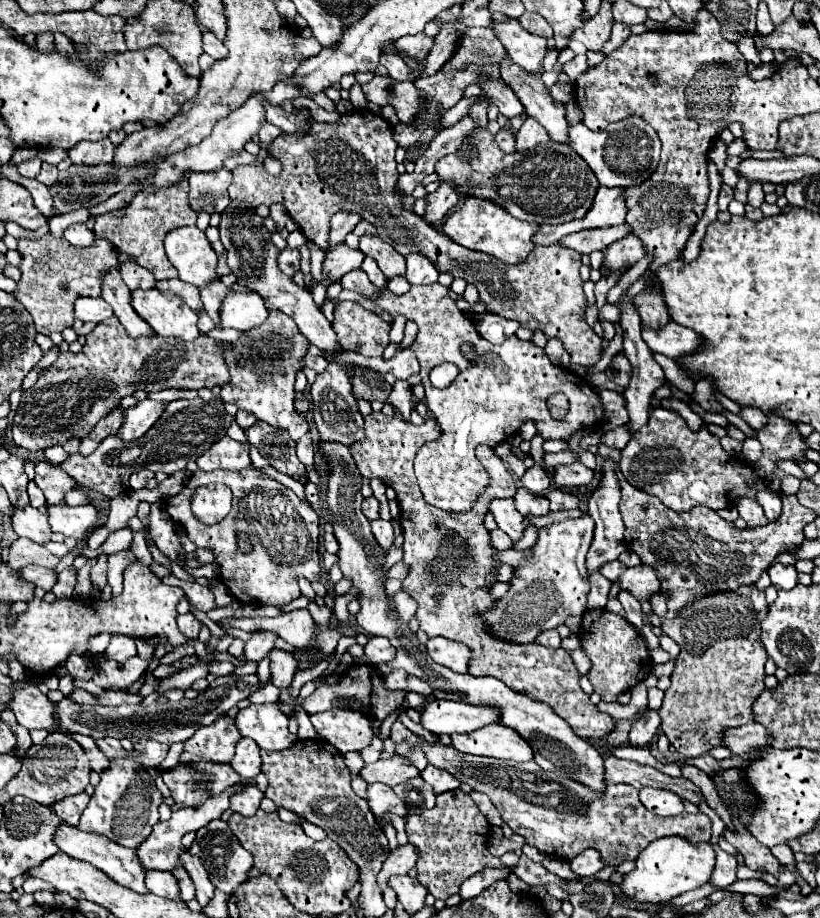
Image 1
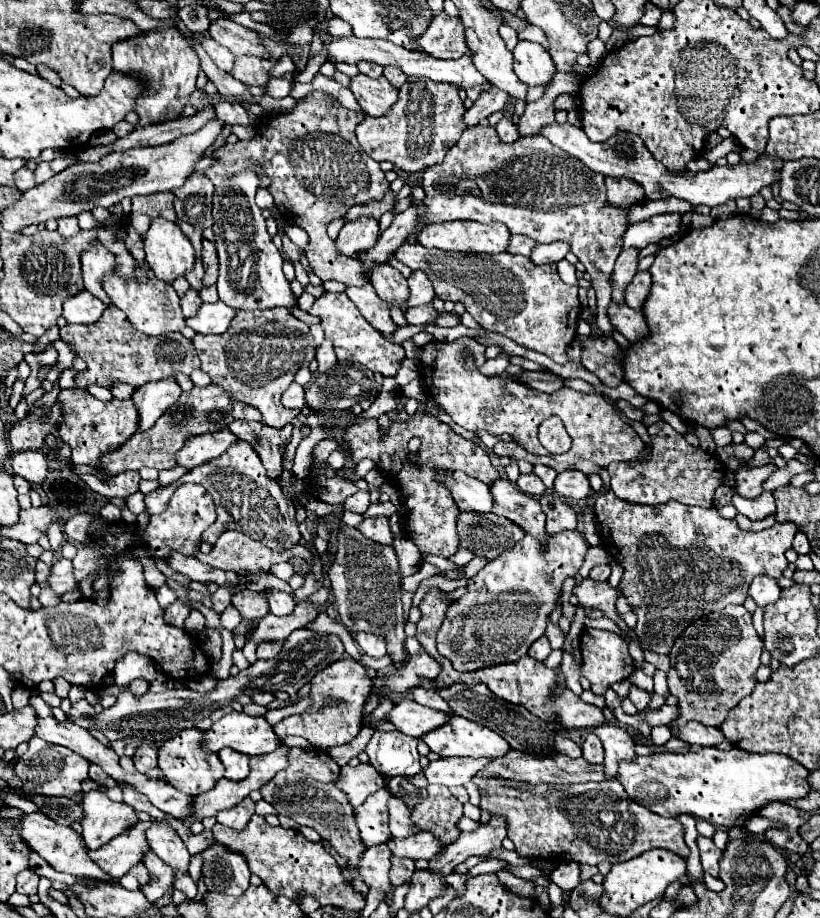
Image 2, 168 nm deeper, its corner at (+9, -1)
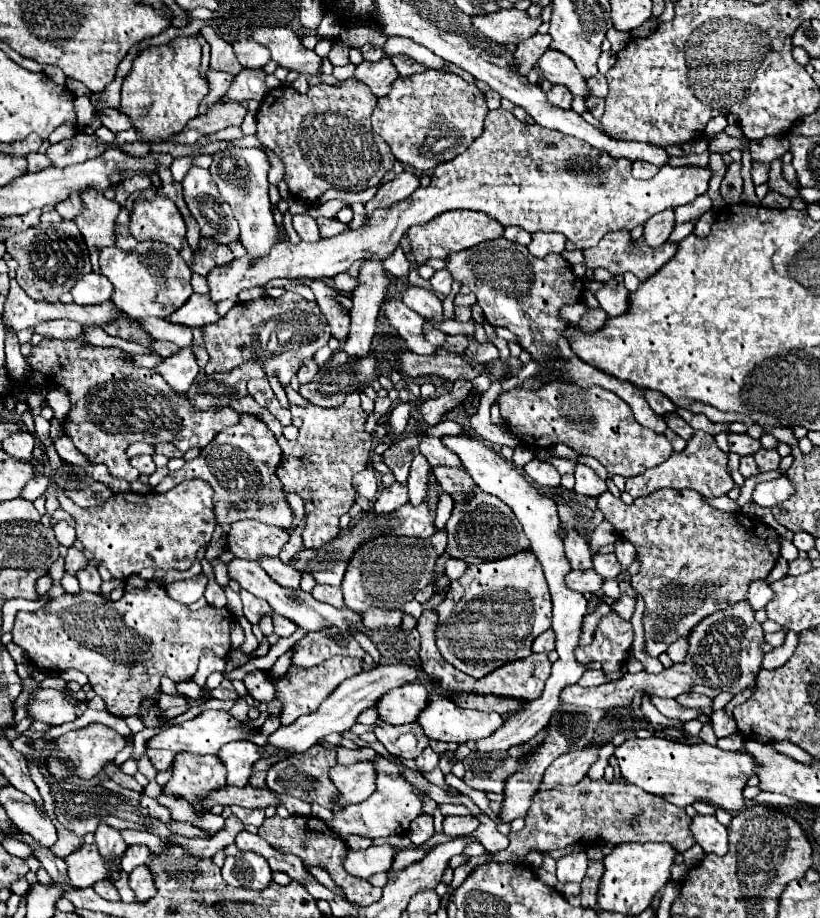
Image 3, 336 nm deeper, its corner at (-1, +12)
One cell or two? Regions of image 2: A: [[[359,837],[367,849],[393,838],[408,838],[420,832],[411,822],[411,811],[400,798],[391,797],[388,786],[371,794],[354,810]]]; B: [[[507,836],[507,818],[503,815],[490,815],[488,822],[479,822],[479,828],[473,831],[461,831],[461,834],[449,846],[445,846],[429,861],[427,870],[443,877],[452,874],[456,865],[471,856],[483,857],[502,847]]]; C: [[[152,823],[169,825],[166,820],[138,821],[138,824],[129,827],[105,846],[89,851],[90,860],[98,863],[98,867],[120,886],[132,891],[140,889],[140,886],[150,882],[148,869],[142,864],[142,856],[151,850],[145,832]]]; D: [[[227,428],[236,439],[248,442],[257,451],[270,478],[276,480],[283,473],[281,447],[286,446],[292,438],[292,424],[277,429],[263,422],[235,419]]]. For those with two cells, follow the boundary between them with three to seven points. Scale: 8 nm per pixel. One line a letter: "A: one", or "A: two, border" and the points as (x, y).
A: two, border (390, 796), (387, 807), (388, 827), (392, 836)
B: one
C: two, border (141, 863), (139, 862), (132, 866), (115, 881)
D: one

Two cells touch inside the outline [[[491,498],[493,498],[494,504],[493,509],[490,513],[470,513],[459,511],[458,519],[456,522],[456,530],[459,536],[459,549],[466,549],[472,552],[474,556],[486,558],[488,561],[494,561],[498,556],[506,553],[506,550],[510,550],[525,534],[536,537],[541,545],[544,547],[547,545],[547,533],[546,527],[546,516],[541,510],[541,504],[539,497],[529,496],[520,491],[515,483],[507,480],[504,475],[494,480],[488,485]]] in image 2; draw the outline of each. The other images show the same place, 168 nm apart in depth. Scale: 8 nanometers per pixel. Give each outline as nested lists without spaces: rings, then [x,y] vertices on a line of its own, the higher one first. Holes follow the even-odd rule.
[[[504,475],[489,484],[488,488],[494,501],[490,513],[511,520],[515,526],[522,528],[525,534],[536,537],[545,547],[546,516],[541,510],[539,497],[524,494]]]
[[[459,511],[456,522],[459,549],[466,549],[474,556],[494,561],[506,553],[525,535],[514,522],[494,513]]]

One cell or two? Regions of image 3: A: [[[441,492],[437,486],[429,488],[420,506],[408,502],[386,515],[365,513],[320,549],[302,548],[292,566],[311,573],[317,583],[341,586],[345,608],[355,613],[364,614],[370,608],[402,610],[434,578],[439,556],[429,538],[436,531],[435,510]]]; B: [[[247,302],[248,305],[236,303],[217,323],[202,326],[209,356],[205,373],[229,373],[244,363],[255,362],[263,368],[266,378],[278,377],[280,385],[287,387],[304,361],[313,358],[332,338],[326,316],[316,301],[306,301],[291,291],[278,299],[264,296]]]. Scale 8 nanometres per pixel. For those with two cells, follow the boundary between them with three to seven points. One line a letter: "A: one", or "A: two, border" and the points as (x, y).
A: two, border (428, 540), (393, 534), (365, 540), (347, 560), (341, 585)
B: one

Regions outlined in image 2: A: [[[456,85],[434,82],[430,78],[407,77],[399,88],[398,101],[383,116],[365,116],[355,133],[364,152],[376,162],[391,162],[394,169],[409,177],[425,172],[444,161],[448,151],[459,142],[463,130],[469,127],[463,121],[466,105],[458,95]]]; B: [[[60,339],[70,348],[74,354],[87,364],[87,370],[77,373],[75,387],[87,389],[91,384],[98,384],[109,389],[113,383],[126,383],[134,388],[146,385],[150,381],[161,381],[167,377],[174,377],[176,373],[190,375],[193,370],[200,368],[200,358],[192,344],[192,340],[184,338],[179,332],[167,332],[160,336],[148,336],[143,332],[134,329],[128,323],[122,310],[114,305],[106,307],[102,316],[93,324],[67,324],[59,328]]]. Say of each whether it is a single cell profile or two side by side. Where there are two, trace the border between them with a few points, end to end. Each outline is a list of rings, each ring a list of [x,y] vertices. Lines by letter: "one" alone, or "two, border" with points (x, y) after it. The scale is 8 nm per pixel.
A: one
B: one

